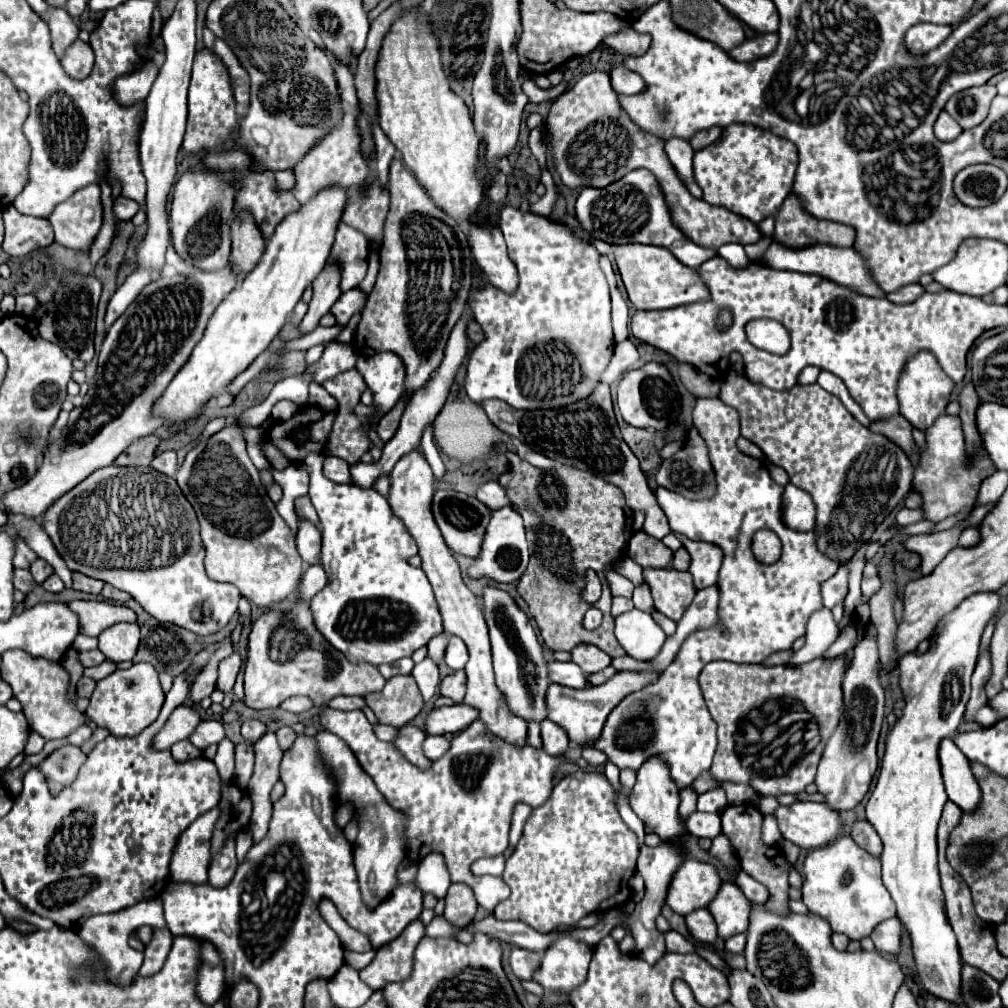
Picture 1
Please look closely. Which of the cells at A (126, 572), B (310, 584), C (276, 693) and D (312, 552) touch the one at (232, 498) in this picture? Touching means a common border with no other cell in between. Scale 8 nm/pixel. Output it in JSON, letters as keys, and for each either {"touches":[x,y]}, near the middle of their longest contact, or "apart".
{"A":{"touches":[203,541]},"B":{"touches":[300,579]},"C":{"touches":[282,602]},"D":{"touches":[298,550]}}

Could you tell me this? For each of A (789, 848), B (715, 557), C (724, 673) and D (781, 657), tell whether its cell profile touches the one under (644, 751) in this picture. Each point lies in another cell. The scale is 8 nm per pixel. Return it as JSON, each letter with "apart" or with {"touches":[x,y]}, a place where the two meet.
{"A":"apart","B":{"touches":[710,543]},"C":{"touches":[706,702]},"D":{"touches":[775,652]}}

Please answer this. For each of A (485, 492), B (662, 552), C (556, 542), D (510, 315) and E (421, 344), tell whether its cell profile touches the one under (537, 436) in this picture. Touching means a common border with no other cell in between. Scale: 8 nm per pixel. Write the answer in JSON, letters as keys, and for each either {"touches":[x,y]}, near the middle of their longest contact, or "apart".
{"A":"apart","B":{"touches":[651,535]},"C":{"touches":[602,479]},"D":{"touches":[540,408]},"E":"apart"}

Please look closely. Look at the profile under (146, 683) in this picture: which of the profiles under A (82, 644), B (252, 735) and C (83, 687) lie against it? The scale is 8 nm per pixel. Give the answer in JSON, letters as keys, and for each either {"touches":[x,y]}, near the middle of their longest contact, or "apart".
{"A":"apart","B":"apart","C":{"touches":[93,689]}}

